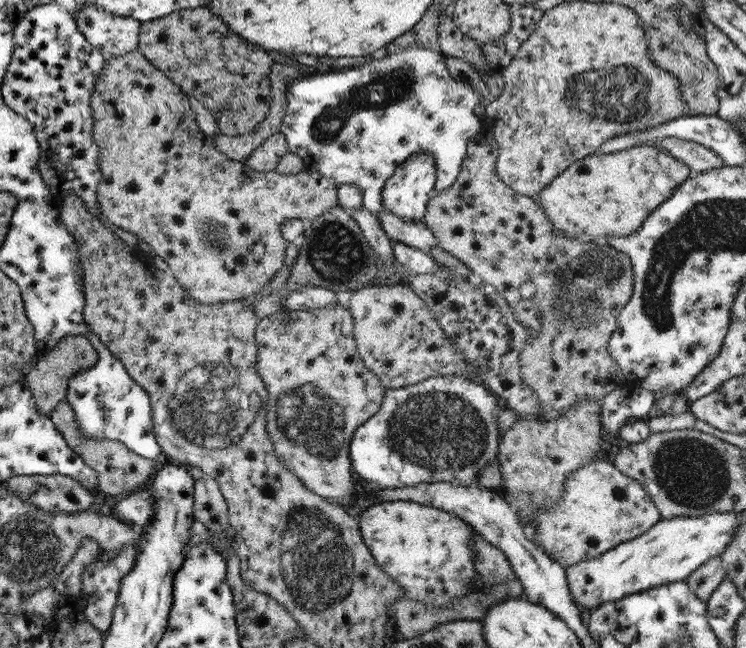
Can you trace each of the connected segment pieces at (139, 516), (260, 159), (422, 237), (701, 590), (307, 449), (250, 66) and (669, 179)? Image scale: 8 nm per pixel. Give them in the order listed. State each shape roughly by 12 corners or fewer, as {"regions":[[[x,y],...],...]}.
{"regions":[[[149,489],[113,504],[121,522],[141,527],[153,515]],[[277,130],[250,153],[245,164],[259,172],[273,171],[288,152]],[[373,212],[391,240],[430,252],[437,246],[421,222],[405,222],[391,212]],[[720,556],[709,558],[685,579],[706,603],[726,578]],[[349,310],[254,329],[275,457],[353,508],[349,442],[386,389]],[[207,7],[142,22],[137,50],[213,115],[268,113],[271,56]],[[635,145],[589,154],[533,200],[566,237],[634,233],[689,167]]]}

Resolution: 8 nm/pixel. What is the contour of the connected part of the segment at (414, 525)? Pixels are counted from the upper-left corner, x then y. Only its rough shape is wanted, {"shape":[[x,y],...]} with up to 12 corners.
{"shape":[[413,501],[359,512],[403,597],[437,608],[473,591],[457,515]]}

